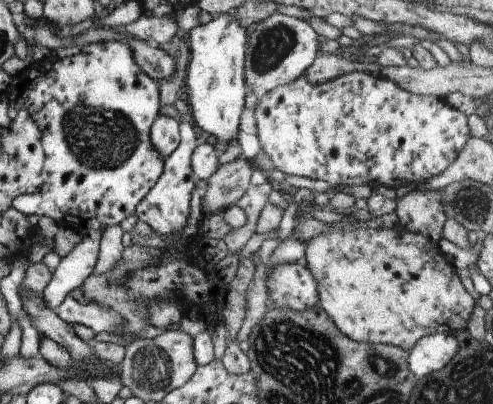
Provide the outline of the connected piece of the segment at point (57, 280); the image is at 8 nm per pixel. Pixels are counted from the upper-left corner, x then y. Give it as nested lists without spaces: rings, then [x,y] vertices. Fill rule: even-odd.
[[[93,230],[91,234],[83,235],[82,240],[60,259],[40,295],[41,303],[49,311],[55,312],[67,293],[79,287],[91,275],[98,257],[100,232]]]

